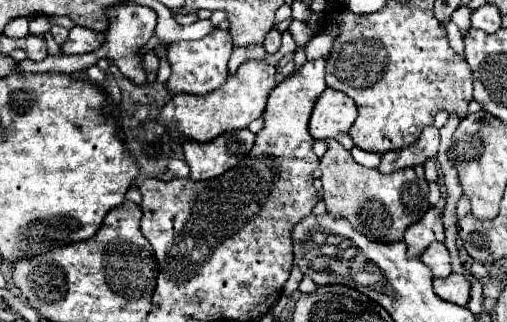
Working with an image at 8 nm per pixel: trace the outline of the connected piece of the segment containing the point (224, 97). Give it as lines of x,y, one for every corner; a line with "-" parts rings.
248,59
238,67
234,75
228,75
226,83
212,93
191,95
180,93
172,97
168,105
162,109
160,121
168,127
170,135
192,139
198,143
212,141
224,131
244,129
250,121
262,117
266,99
270,91
276,87
276,67
266,63
264,59

